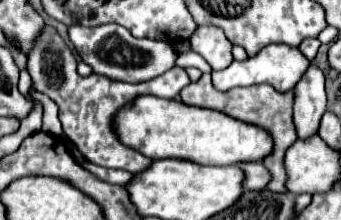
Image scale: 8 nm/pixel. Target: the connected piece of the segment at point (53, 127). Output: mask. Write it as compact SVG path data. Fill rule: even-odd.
M31 88L31 95L43 106L41 130L53 136L64 137L61 123L58 117L58 106L48 96Z

